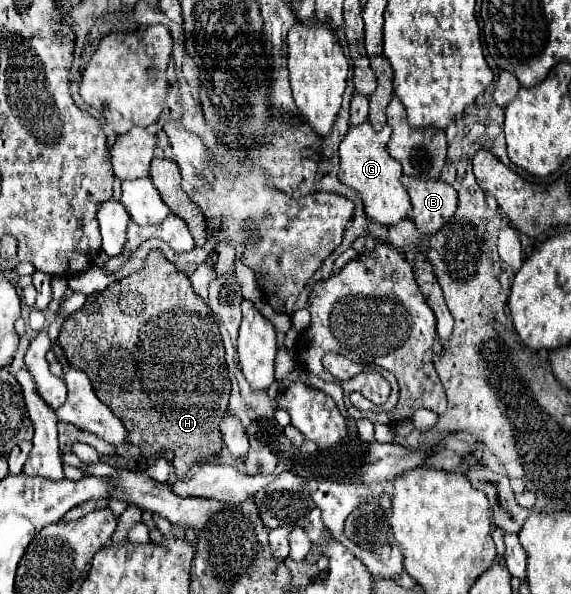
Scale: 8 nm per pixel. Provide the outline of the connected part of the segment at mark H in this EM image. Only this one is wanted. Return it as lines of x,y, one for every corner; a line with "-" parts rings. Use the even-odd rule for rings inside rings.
151,250
141,270
99,294
91,294
87,304
65,320
59,332
59,344
69,364
91,376
97,398
101,398
117,418
125,422
135,412
135,426
125,426
129,432
127,440
137,444
145,458
171,450
175,472
187,476
195,464
219,456
223,448
219,422
227,412
231,392
219,324
205,300
193,292
189,276
175,270
161,250
-
141,400
143,412
137,412

